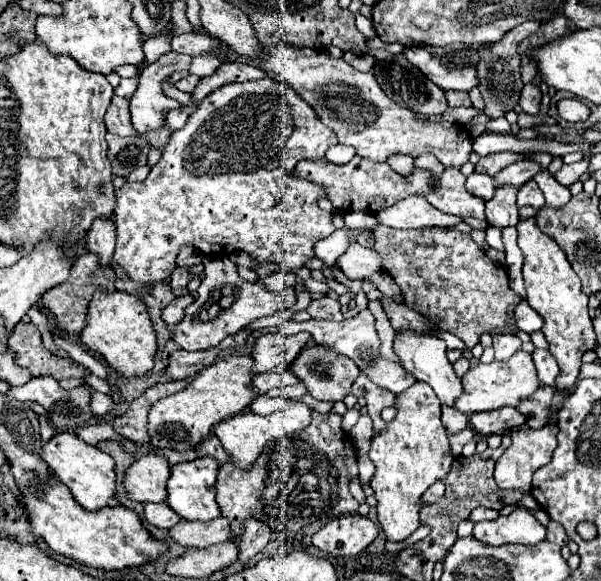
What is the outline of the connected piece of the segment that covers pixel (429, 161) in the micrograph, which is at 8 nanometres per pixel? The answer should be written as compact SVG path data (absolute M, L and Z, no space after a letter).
M420 155L420 157L414 159L414 163L416 163L416 167L434 173L432 177L440 177L442 171L444 171L444 165L442 165L434 155Z

